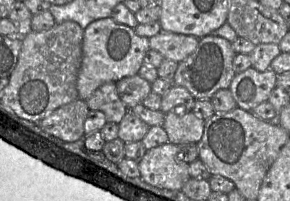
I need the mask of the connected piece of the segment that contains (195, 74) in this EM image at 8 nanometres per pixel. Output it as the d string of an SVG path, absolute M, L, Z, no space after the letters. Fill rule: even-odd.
M206 35L199 39L196 49L178 63L172 84L186 88L194 99L208 99L220 89L227 89L236 74L233 69L234 52L231 42L215 36Z

